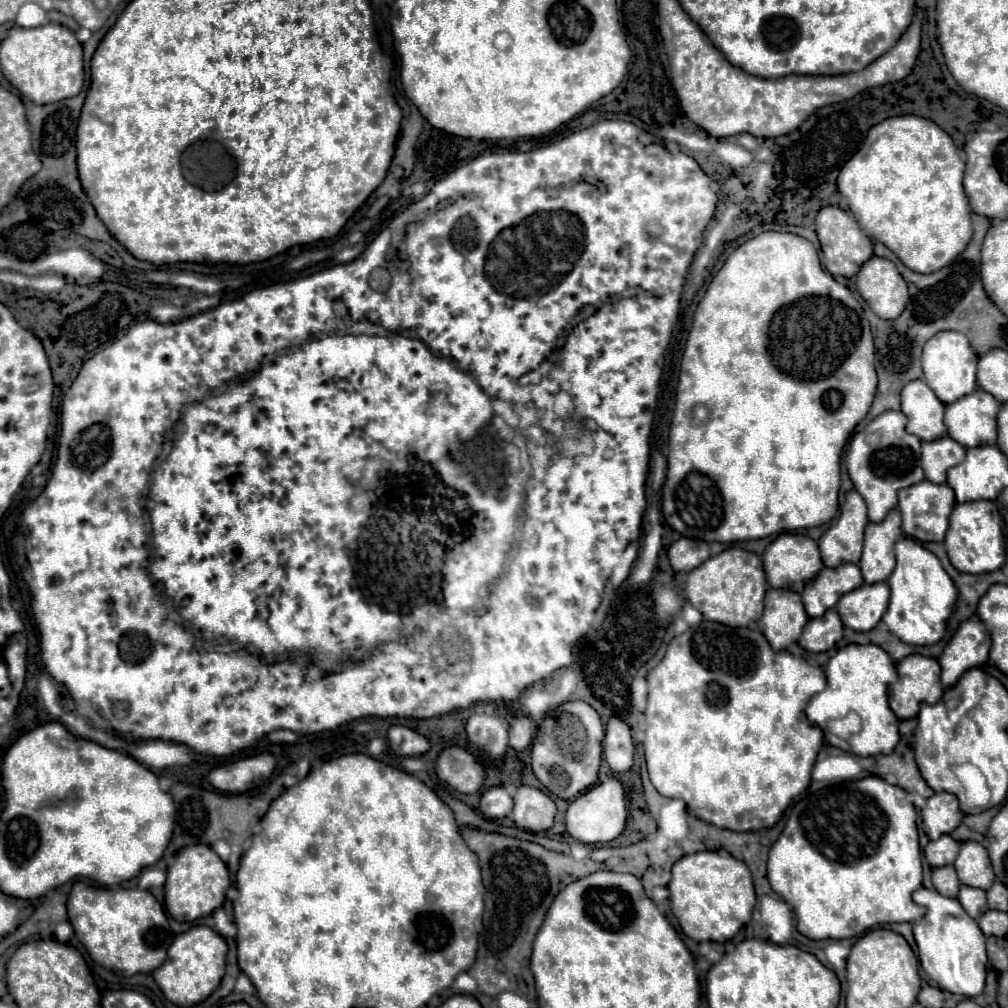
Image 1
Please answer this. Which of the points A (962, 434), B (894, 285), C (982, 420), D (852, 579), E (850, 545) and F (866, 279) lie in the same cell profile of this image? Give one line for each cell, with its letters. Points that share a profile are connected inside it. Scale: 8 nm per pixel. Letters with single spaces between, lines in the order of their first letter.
A C
B F
D
E

